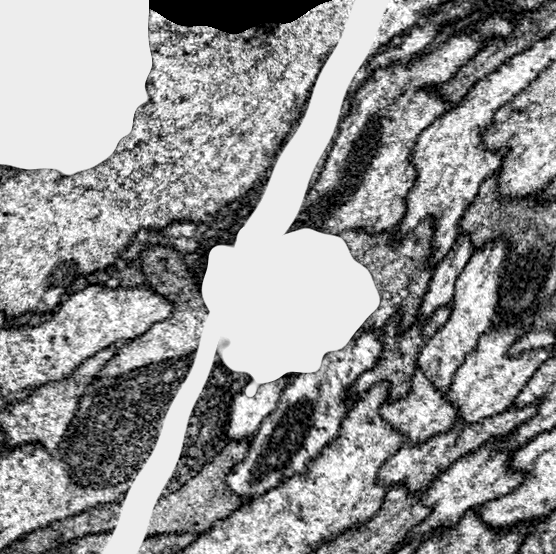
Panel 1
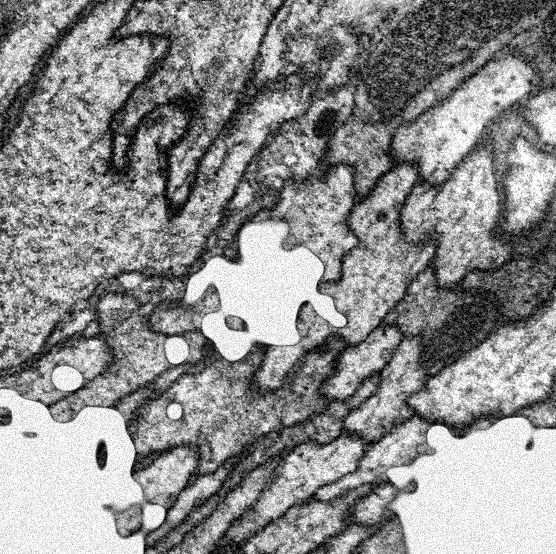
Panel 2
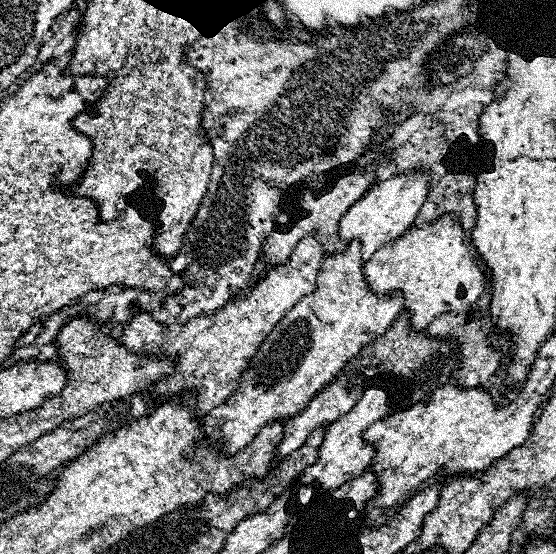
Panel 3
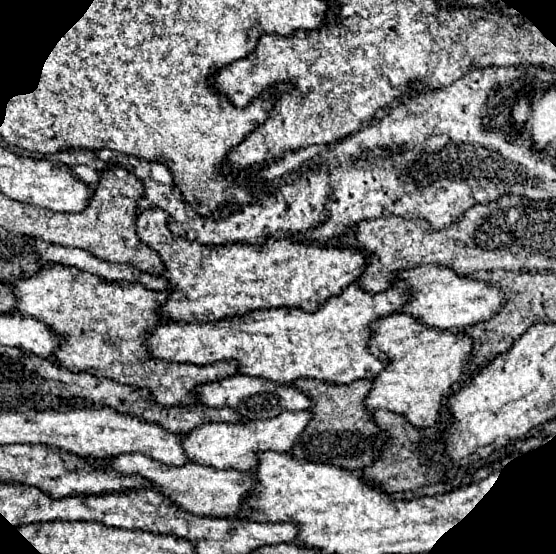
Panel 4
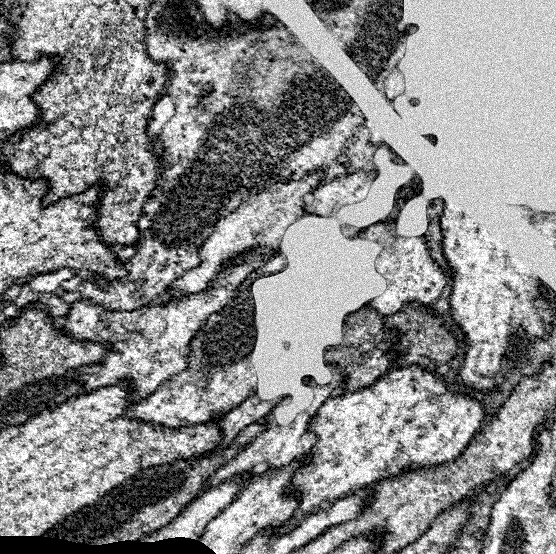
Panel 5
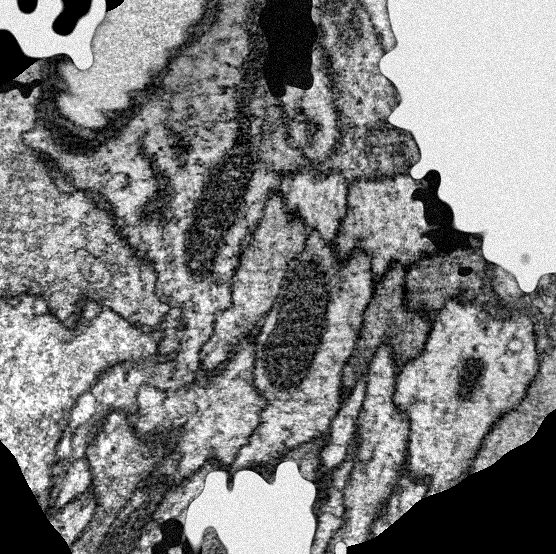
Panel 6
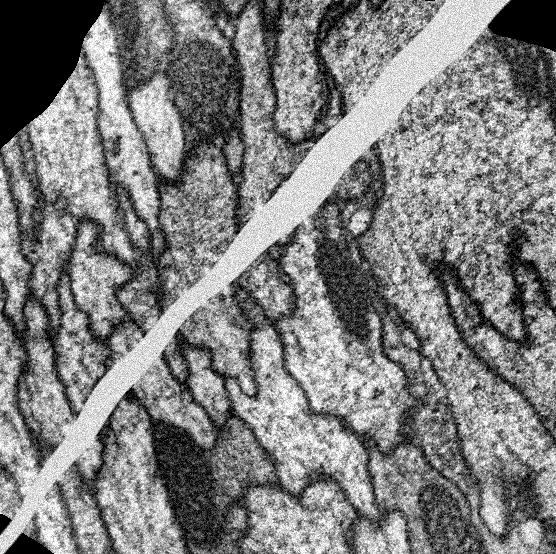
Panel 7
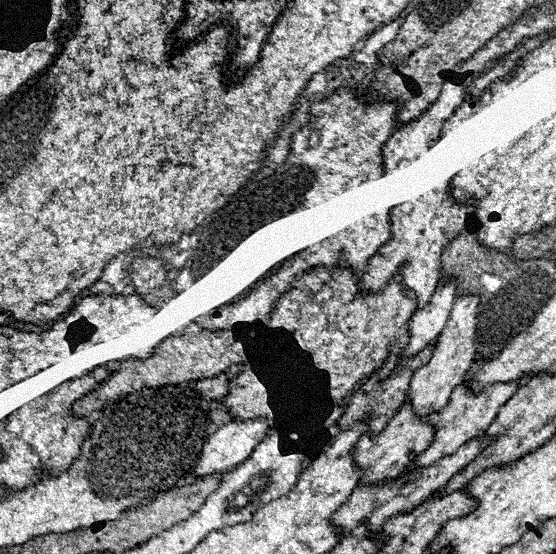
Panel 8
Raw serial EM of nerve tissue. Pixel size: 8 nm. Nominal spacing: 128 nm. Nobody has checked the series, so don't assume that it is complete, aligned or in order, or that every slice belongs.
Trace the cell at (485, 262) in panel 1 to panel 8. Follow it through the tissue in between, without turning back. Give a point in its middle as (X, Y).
(429, 388)

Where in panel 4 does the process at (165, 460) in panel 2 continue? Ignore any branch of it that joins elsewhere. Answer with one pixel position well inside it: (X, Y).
(30, 335)

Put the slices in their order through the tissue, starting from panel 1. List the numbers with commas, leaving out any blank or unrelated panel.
1, 8, 7, 2, 4, 3, 5, 6

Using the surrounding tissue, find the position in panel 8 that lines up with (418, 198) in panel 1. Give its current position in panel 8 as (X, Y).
(414, 210)

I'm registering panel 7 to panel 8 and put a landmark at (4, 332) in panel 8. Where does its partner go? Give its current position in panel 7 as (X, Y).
(335, 24)

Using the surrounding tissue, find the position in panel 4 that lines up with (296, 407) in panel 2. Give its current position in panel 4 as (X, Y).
(202, 385)

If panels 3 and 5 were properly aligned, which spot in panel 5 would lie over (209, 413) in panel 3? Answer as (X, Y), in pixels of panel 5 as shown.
(177, 374)

